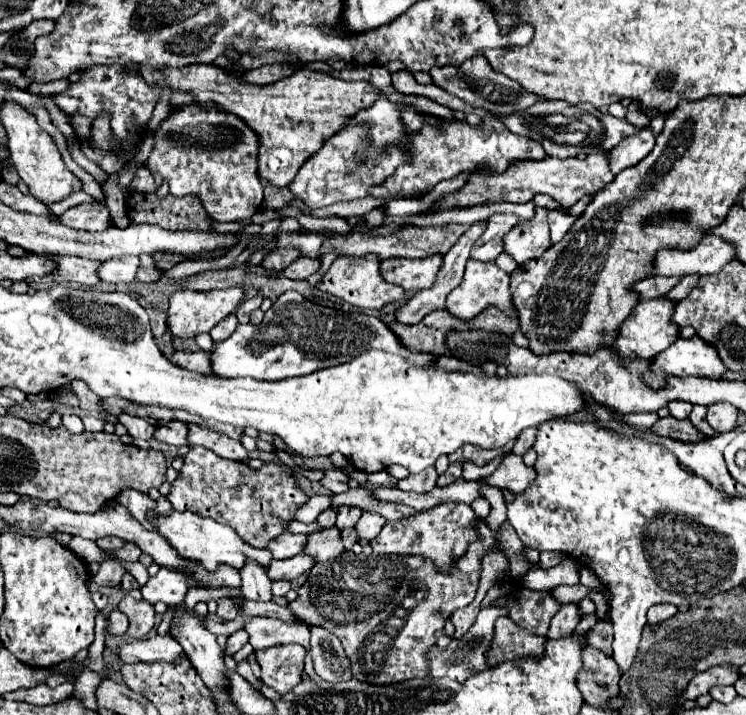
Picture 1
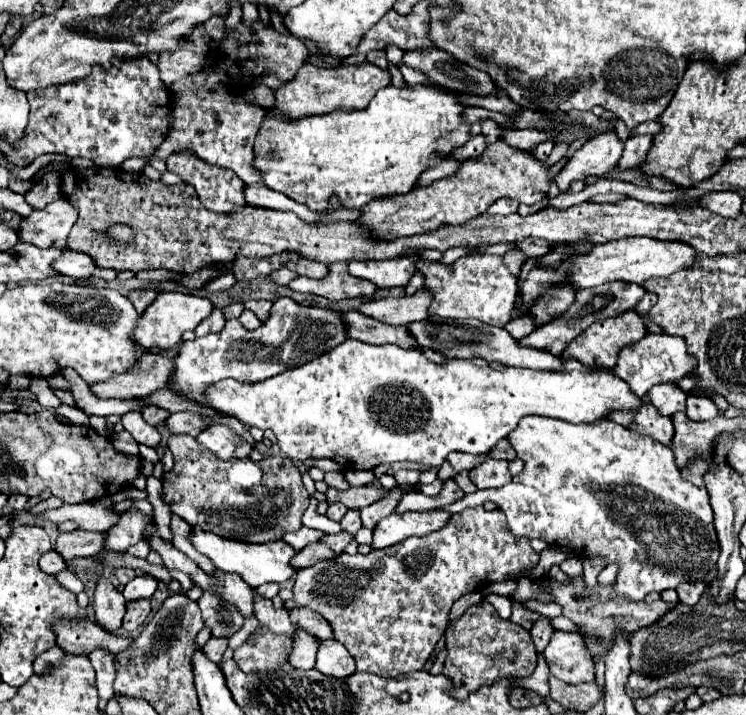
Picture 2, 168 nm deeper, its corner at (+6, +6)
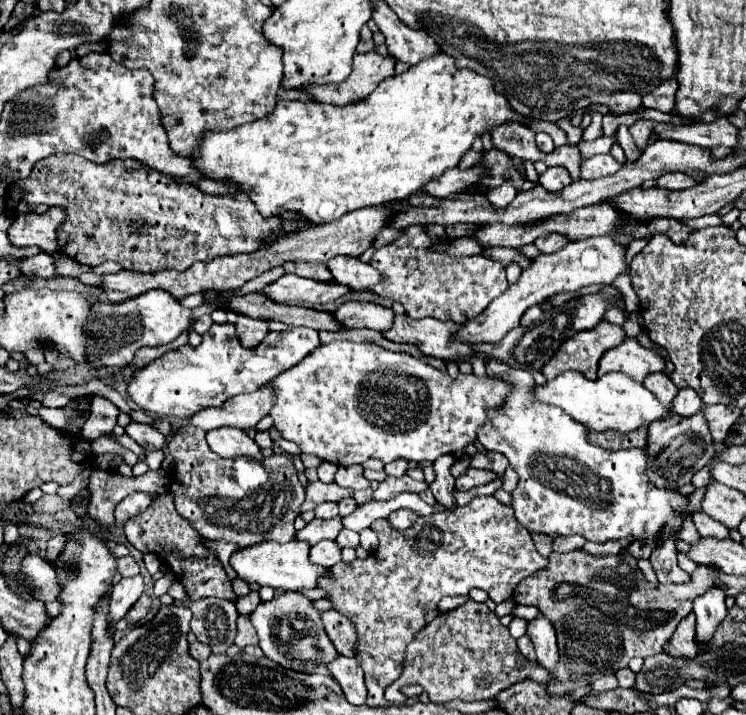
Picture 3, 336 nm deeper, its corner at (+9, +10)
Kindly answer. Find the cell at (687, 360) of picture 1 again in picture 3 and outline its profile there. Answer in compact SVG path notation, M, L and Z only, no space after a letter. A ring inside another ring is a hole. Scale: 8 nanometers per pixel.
M632 337L608 349L608 353L604 353L604 357L600 359L598 375L610 371L622 371L630 375L634 381L642 383L650 373L664 371L664 369L666 369L666 359L658 351L640 345L640 341Z

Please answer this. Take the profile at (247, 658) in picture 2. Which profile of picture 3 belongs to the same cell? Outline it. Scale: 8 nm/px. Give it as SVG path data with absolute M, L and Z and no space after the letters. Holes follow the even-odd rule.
M240 615L238 617L238 635L236 635L236 641L234 641L240 649L248 647L248 645L258 645L258 637L256 637L256 631L252 627L252 623L248 621L246 615Z

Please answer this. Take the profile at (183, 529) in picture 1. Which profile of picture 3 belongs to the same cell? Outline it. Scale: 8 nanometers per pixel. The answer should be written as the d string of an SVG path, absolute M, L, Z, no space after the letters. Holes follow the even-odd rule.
M262 541L260 545L244 547L232 553L230 565L238 573L240 579L248 583L258 583L260 587L268 585L274 589L284 589L284 591L298 591L302 587L316 587L316 581L320 575L326 575L324 567L314 565L308 559L308 549L310 545L304 541L290 541L290 543L276 543L276 541Z

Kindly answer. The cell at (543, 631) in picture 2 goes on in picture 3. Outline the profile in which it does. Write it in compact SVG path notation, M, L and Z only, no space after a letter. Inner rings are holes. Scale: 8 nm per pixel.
M522 635L522 637L518 639L518 649L520 649L520 653L522 653L524 657L528 657L530 661L536 661L534 645L532 645L532 641L530 641L530 637L528 637L528 635Z

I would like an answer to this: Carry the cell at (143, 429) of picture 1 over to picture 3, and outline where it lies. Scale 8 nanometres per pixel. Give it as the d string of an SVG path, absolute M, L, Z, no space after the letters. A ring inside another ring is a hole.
M130 421L130 425L126 427L126 433L138 443L142 445L146 451L158 451L164 447L166 443L166 437L154 429L152 425L144 425L144 423L136 423L136 421Z

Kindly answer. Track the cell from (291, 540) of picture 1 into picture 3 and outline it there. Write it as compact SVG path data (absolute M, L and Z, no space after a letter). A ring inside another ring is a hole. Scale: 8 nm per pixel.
M340 517L336 519L314 519L306 523L304 529L296 531L296 541L306 541L308 545L316 545L322 539L334 539L342 529Z

